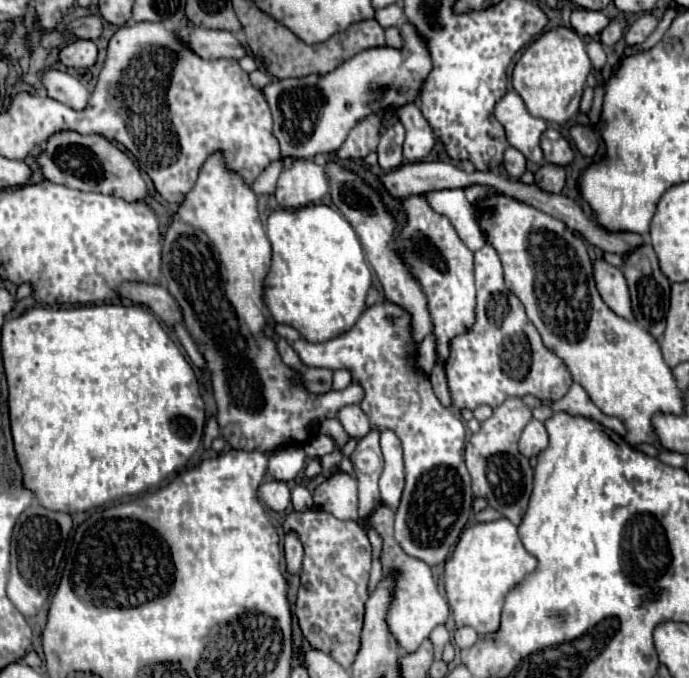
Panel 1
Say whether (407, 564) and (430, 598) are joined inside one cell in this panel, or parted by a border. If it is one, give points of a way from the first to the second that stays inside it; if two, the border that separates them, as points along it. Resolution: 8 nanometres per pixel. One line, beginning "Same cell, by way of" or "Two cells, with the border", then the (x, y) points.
Same cell, by way of (427, 590)

